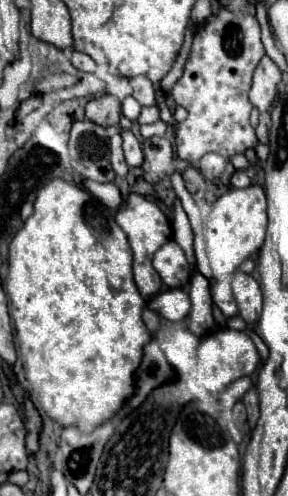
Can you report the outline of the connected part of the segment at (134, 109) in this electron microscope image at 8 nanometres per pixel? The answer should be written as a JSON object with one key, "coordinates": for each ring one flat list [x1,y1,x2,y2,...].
{"coordinates":[[128,96,126,100,122,100,122,114,124,114,126,118,136,120,136,118,140,116,140,110,142,110,142,106,140,106,132,96]]}

